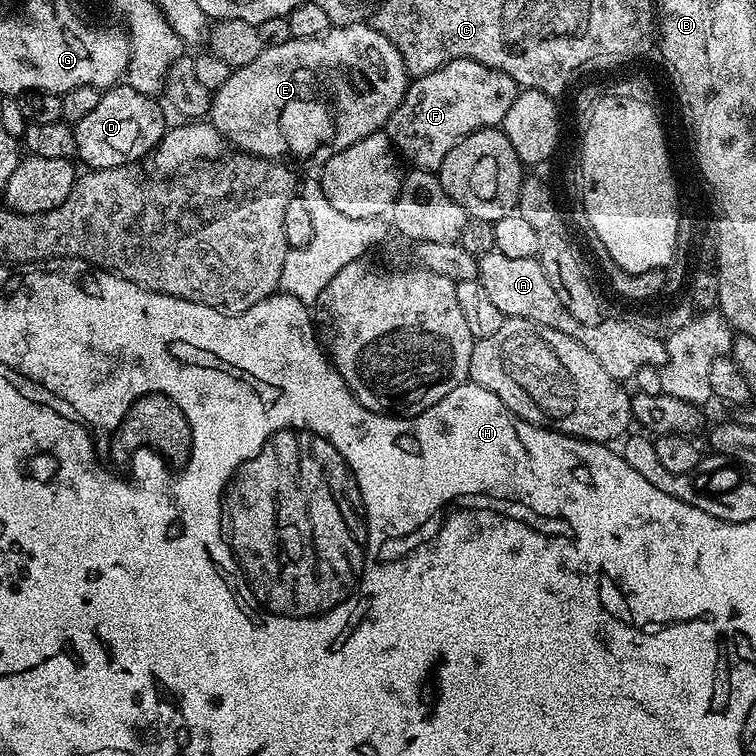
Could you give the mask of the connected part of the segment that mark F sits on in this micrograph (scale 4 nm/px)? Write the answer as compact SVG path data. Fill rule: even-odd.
M452 60L438 70L425 76L417 76L411 81L394 114L390 114L386 131L392 140L392 147L405 161L409 160L412 168L420 168L423 172L439 173L442 162L462 138L474 134L483 128L494 128L503 125L506 110L514 106L514 98L518 85L505 72L487 68L482 62L473 60Z

